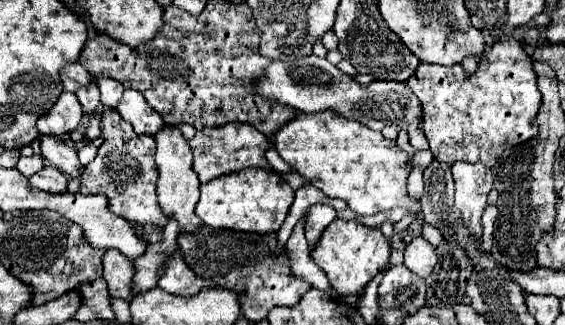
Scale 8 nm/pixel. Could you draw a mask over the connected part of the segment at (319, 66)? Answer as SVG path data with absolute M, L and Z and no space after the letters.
M317 55L293 59L289 63L273 61L265 69L265 75L255 79L255 93L303 113L321 113L329 109L343 119L355 119L373 131L381 131L385 125L411 125L421 121L421 103L413 91L409 91L407 83L373 81L369 85L359 85L333 63Z

